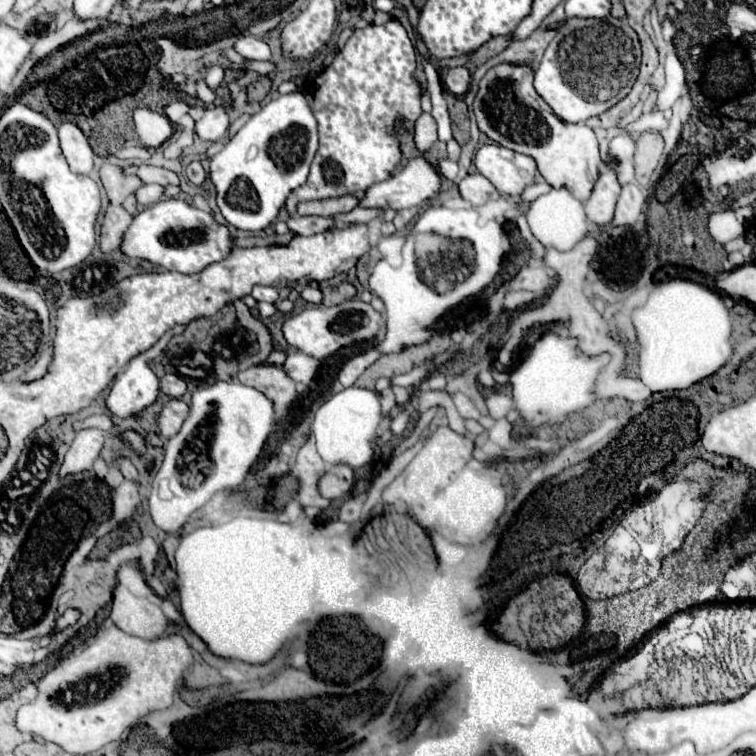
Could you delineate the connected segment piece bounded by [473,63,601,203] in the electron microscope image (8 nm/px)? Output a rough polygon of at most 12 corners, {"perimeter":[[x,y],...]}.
{"perimeter":[[495,65],[473,113],[495,143],[535,159],[585,203],[593,129],[561,121],[527,65]]}

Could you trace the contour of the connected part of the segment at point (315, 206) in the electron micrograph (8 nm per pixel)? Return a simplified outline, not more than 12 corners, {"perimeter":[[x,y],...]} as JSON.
{"perimeter":[[357,197],[299,203],[299,215],[323,215],[351,211]]}

